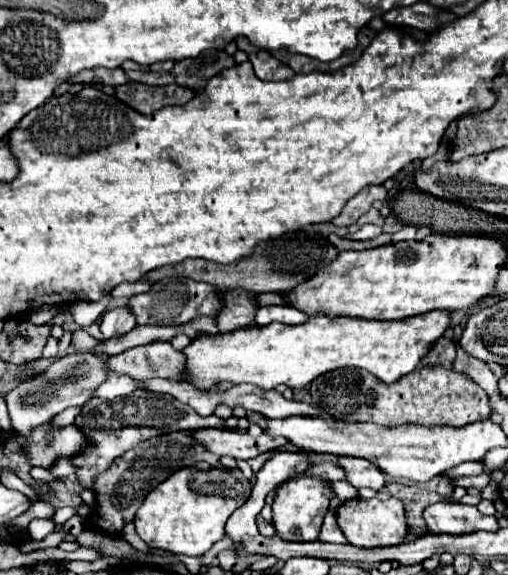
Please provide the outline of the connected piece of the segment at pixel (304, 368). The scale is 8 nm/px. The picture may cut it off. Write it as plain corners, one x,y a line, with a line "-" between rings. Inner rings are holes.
434,310
396,322
356,318
328,320
326,316
312,316
298,326
272,322
268,326
240,328
236,332
196,338
184,350
186,378
200,390
212,390
220,382
254,384
264,390
284,384
300,390
324,372
352,366
366,368
382,382
394,382
418,366
448,326
450,312

